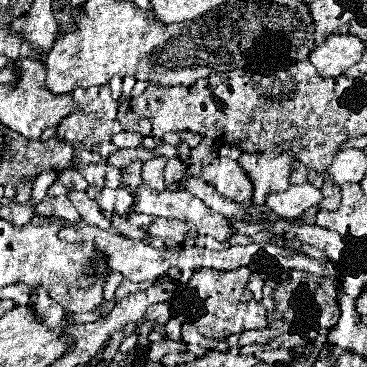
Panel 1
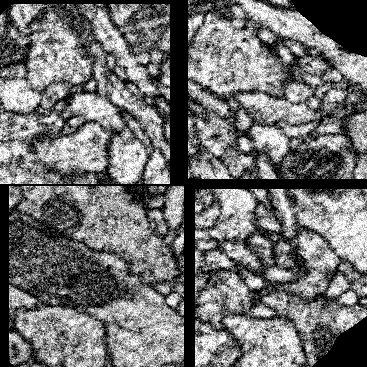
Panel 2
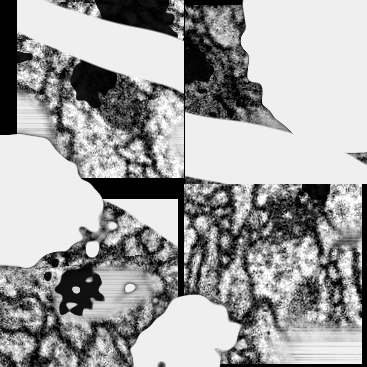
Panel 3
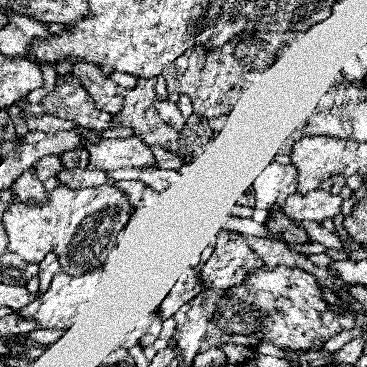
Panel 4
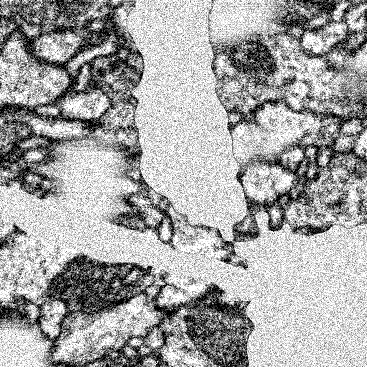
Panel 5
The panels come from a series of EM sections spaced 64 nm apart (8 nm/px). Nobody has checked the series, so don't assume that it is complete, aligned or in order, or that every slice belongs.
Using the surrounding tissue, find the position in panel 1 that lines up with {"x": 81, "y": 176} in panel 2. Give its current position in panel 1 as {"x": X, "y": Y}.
{"x": 260, "y": 138}

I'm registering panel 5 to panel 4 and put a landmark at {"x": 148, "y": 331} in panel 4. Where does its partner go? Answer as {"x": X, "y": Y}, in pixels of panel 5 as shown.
{"x": 134, "y": 334}

